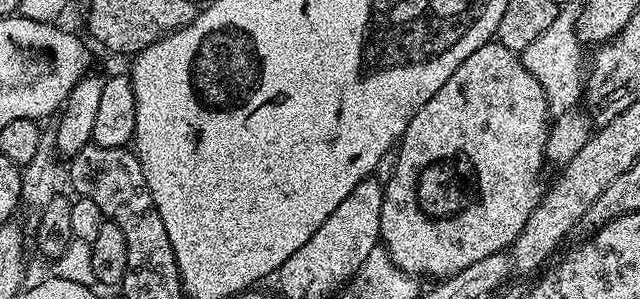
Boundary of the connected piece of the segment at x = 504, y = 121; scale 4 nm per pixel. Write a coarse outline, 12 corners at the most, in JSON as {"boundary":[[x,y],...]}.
{"boundary":[[477,49],[409,121],[381,245],[407,275],[506,252],[547,98]]}

